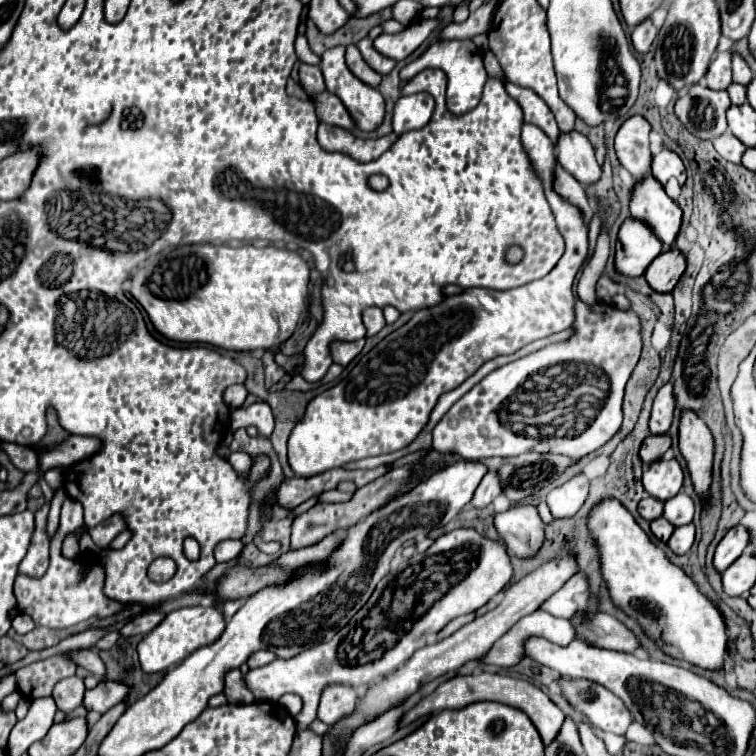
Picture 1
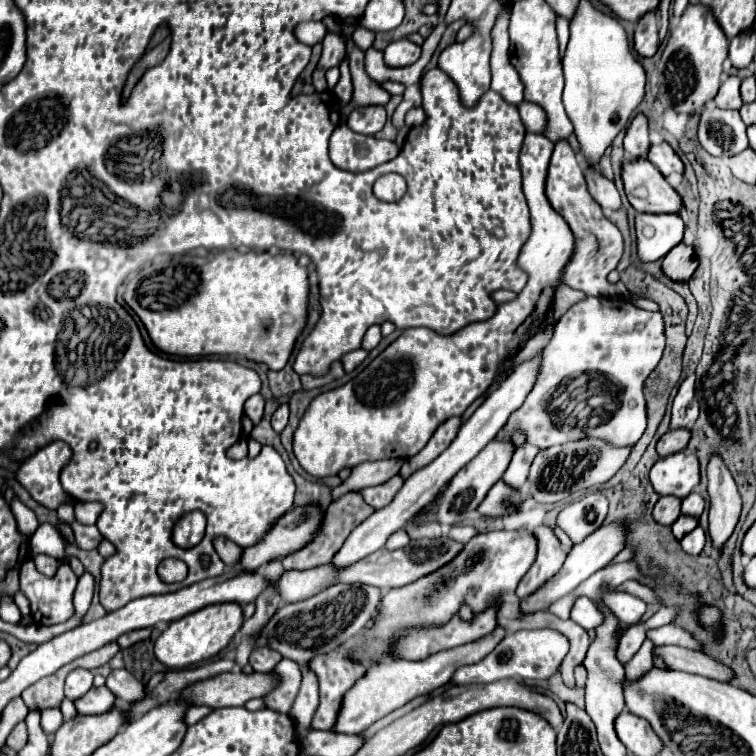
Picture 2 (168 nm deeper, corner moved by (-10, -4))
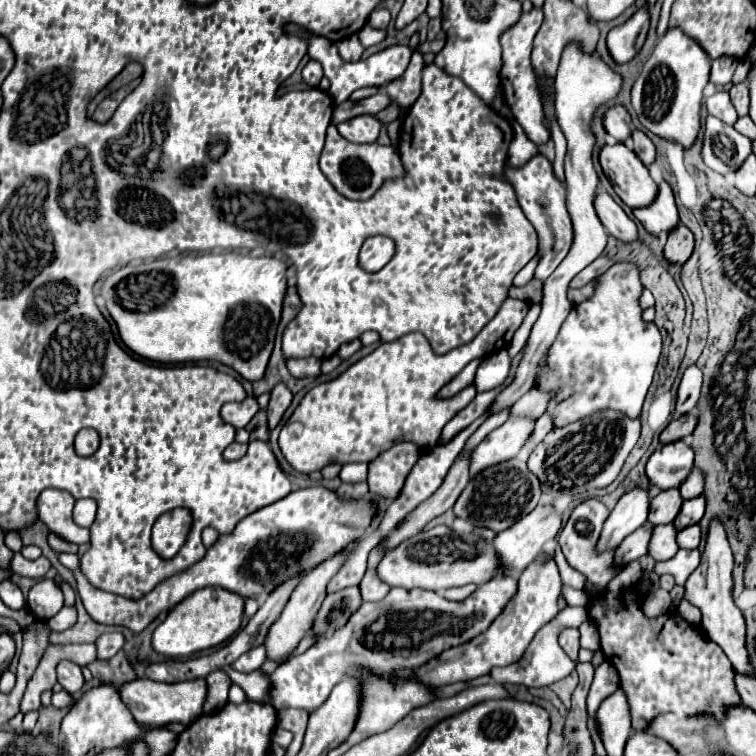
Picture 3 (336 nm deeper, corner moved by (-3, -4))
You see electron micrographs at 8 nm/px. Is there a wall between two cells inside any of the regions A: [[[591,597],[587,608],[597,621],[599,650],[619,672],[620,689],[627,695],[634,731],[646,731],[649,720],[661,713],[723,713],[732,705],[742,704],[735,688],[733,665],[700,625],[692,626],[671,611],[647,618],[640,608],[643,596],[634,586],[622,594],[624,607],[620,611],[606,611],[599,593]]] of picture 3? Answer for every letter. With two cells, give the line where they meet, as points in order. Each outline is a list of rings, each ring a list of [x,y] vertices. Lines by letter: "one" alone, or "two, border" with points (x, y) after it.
A: one

